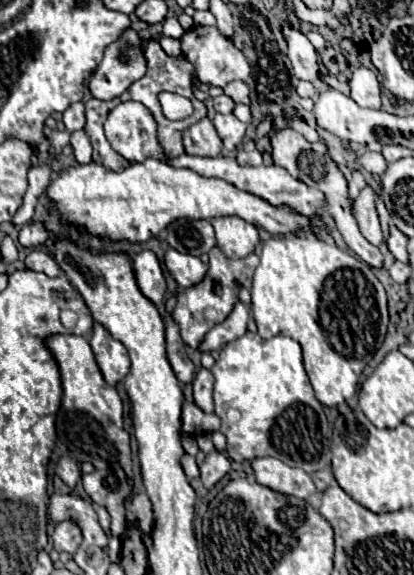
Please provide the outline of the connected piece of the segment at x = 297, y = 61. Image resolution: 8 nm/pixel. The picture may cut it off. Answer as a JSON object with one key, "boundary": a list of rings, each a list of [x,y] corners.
{"boundary":[[[284,27],[282,29],[286,43],[288,43],[288,57],[292,61],[294,73],[298,79],[302,81],[310,81],[314,83],[318,79],[318,55],[316,49],[312,47],[312,43],[308,41],[308,37],[300,31],[294,31],[292,27]]]}

